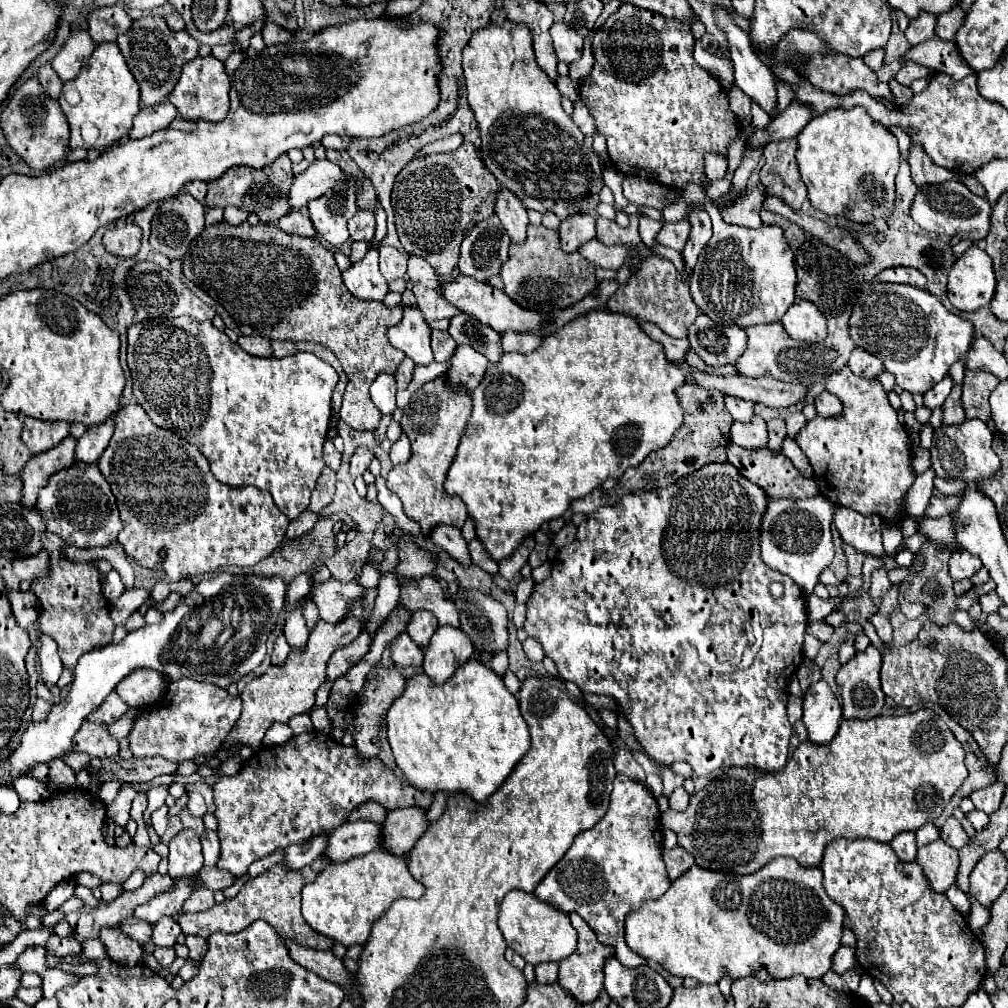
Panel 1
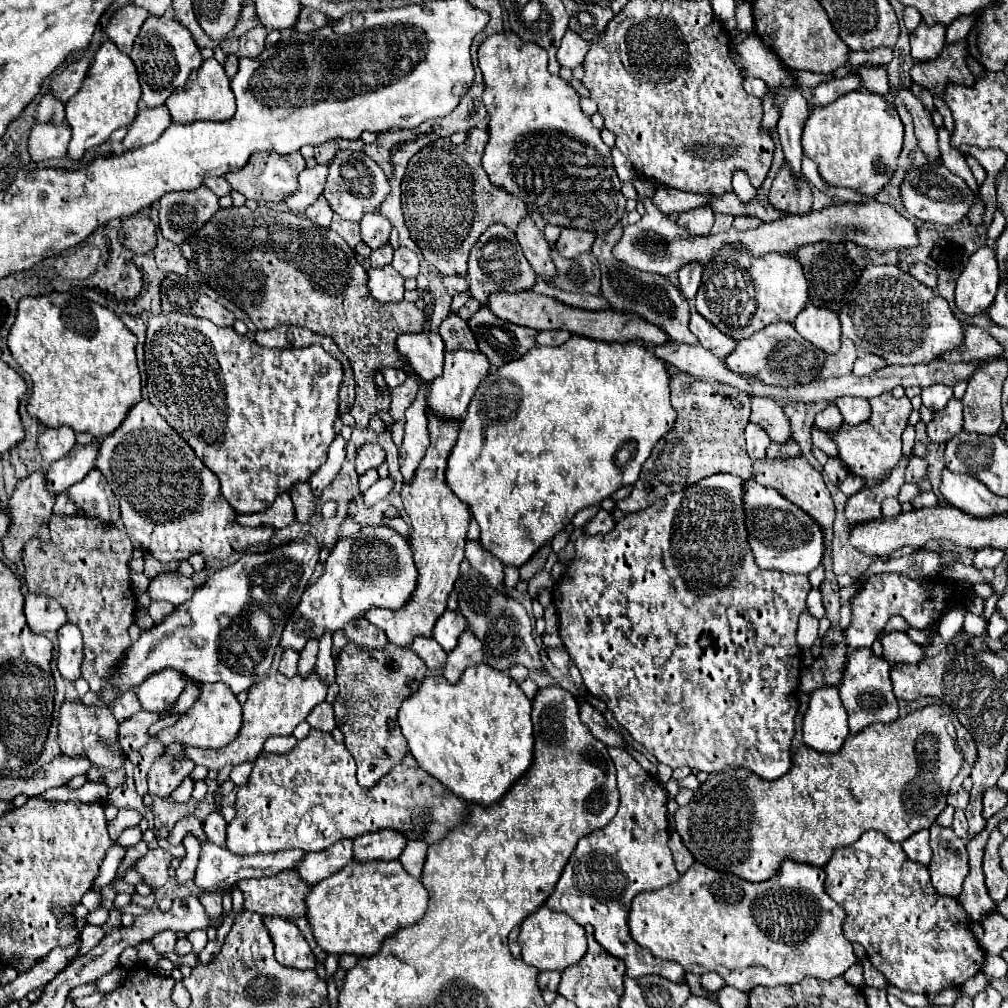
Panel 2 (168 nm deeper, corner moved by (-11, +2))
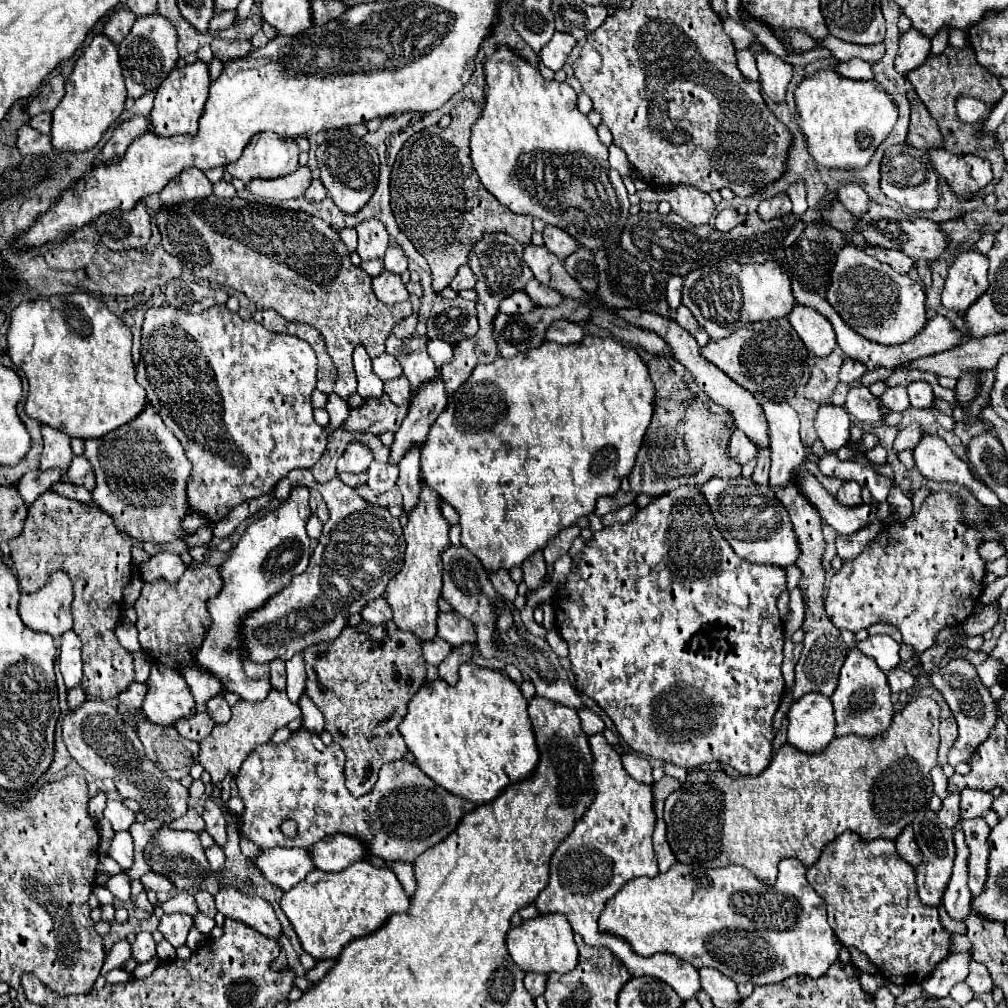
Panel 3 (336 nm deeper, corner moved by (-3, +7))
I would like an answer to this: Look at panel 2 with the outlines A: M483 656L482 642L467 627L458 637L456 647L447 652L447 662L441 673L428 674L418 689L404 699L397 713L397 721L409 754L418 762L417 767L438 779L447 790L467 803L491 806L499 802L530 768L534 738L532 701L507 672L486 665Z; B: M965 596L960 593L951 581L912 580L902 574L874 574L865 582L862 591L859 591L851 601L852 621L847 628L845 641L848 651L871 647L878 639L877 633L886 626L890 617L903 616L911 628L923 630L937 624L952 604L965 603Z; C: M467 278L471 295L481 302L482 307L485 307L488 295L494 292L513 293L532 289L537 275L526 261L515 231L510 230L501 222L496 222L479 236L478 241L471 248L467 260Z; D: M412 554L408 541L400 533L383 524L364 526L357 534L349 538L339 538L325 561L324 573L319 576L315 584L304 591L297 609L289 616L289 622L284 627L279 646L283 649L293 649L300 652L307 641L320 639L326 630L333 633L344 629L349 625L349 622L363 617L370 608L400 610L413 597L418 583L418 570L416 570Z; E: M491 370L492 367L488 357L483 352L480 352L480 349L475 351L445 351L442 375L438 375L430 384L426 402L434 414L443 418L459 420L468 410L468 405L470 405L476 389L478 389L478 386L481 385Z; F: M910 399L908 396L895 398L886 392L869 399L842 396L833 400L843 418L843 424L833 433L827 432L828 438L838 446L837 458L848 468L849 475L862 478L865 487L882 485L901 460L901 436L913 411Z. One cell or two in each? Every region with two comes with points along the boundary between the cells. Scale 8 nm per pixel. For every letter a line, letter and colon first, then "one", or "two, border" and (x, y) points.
A: two, border (483, 662), (470, 665), (461, 674), (459, 679), (453, 683), (450, 683), (441, 672)
B: one
C: one
D: one
E: one
F: two, border (869, 399), (870, 415), (864, 421), (854, 424), (843, 421)

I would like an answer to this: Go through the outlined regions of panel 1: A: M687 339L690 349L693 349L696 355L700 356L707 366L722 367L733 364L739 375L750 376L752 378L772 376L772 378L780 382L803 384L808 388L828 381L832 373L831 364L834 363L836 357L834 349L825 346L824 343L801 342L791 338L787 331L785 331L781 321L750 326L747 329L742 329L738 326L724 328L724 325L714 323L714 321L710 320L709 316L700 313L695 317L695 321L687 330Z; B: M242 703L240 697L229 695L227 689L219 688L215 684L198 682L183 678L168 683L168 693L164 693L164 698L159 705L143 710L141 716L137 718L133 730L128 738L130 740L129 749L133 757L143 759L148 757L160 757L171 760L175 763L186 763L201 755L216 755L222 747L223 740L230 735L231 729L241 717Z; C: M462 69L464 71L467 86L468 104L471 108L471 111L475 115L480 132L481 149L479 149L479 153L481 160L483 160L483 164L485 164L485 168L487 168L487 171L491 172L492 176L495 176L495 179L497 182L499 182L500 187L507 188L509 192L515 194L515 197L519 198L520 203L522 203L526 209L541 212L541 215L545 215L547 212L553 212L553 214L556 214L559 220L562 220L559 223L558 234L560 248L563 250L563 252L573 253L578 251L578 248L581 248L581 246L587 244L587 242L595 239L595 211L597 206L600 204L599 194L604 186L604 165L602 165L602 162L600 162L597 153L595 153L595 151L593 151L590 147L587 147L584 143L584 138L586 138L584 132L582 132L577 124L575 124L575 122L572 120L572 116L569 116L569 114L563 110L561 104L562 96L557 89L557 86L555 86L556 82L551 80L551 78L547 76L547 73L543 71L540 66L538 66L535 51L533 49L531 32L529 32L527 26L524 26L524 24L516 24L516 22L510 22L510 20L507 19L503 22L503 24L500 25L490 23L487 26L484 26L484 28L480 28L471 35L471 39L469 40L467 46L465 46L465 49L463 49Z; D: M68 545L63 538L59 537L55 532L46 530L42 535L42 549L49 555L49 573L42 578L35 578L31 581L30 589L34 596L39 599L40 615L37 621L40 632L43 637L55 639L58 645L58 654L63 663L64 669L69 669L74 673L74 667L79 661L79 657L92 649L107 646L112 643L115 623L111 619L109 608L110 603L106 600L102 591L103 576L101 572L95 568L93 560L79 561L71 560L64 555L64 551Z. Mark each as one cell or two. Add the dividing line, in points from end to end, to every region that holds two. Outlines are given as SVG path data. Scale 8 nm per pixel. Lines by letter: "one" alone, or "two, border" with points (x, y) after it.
A: two, border (745, 329), (746, 343), (734, 364)
B: one
C: two, border (594, 214), (574, 213), (562, 221)
D: one

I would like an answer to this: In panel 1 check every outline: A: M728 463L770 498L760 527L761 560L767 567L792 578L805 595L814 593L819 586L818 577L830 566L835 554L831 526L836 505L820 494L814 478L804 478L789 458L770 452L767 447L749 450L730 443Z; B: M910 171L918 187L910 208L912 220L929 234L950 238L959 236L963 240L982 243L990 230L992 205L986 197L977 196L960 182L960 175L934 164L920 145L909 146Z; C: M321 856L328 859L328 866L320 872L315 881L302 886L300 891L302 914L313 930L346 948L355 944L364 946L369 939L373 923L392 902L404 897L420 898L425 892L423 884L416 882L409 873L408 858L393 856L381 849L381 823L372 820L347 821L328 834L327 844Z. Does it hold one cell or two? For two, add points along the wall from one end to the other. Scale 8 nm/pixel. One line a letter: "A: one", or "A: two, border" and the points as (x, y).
A: two, border (819, 494), (798, 499), (786, 497), (770, 499)
B: two, border (959, 179), (926, 183), (918, 187)
C: two, border (380, 849), (361, 855), (354, 855), (340, 863), (328, 863)

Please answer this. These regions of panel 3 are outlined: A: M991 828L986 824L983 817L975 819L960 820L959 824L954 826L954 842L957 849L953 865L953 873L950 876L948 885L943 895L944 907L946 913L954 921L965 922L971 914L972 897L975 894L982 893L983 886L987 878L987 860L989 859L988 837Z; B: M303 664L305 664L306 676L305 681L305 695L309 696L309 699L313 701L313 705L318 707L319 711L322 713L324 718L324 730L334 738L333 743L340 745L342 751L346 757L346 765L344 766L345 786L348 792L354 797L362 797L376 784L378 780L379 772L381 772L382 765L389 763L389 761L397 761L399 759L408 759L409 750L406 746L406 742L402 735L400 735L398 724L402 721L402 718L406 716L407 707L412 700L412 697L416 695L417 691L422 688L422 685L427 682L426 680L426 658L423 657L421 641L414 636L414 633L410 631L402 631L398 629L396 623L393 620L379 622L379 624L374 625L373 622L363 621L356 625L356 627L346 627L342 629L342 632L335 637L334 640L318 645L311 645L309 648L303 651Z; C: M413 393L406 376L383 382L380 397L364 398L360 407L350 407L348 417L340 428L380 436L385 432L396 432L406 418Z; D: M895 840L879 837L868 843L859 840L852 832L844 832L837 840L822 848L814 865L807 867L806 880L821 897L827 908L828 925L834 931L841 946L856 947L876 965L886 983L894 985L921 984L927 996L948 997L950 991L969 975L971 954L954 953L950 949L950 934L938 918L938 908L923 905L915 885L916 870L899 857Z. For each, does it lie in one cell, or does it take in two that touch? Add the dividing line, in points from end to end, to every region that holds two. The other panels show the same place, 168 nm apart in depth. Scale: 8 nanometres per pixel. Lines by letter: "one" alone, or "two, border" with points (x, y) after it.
A: two, border (959, 824), (958, 828), (965, 840), (967, 852), (966, 887), (973, 895)
B: one
C: one
D: two, border (950, 950), (935, 967), (921, 984)

